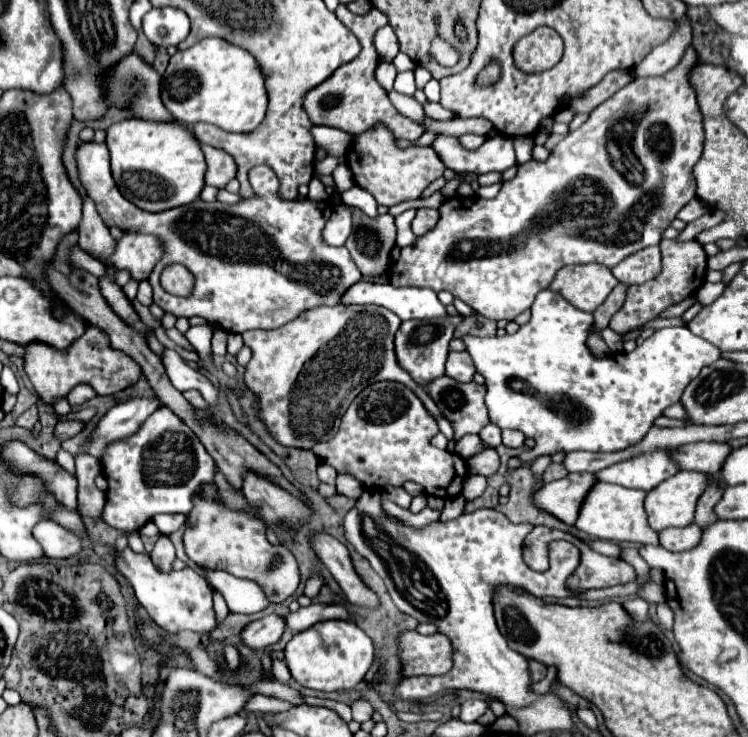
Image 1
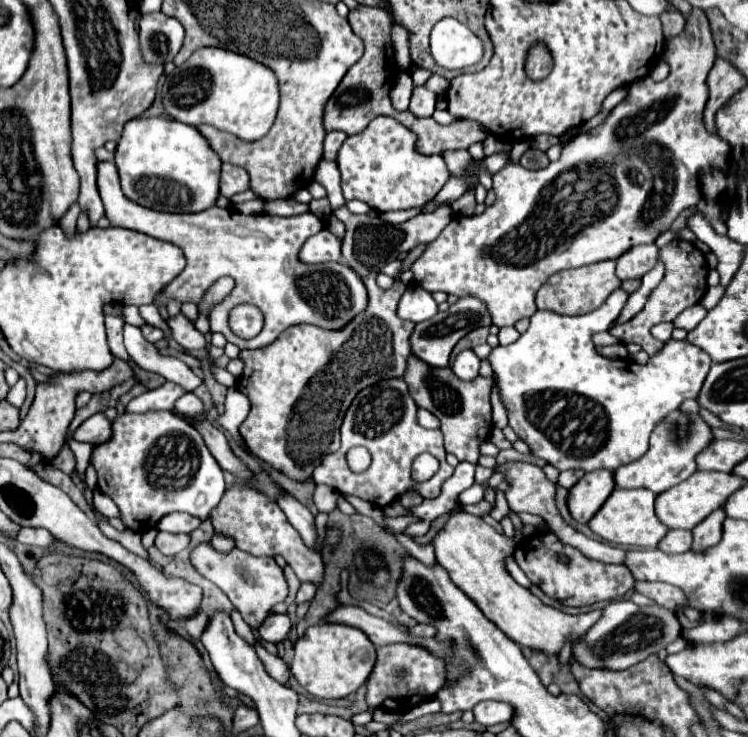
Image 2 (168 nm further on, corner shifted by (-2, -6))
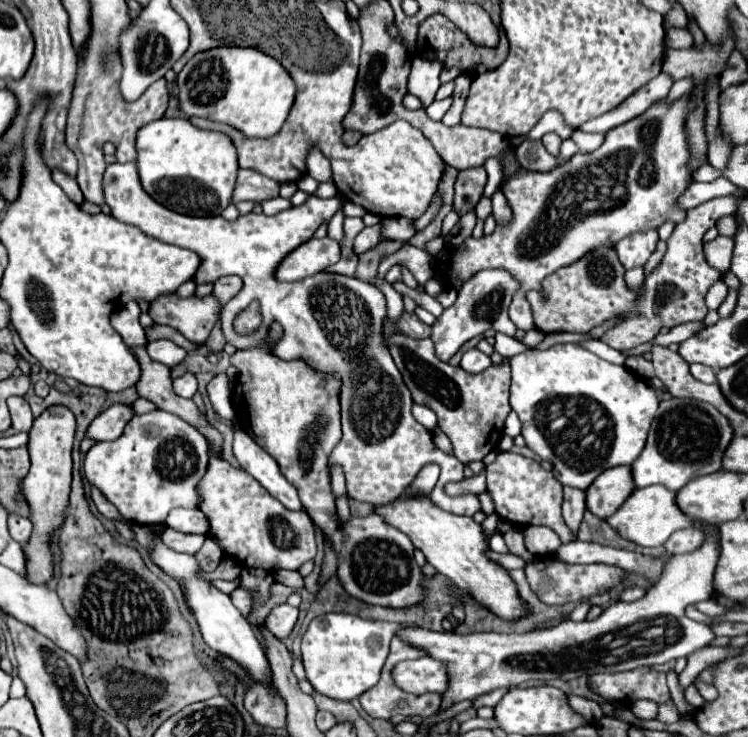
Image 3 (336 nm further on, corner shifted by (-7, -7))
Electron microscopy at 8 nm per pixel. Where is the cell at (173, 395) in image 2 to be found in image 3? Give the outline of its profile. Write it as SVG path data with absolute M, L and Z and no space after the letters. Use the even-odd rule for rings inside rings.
M187 371L183 377L179 377L179 379L173 381L173 389L175 389L175 393L179 397L189 397L191 399L195 395L195 391L197 391L197 379L195 379L195 375Z

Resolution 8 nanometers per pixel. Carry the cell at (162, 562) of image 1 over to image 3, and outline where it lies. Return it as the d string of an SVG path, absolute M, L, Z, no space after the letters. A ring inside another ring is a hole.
M171 527L165 529L163 533L163 541L165 545L169 545L173 551L179 551L179 553L197 553L201 547L203 547L203 541L205 541L205 535L197 535L197 533L179 533L179 531L173 531Z

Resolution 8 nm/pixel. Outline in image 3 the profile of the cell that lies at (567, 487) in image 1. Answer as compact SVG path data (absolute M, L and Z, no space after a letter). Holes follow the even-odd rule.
M629 465L605 469L587 489L587 509L597 517L607 519L621 507L621 503L625 503L633 491L635 483L631 483Z

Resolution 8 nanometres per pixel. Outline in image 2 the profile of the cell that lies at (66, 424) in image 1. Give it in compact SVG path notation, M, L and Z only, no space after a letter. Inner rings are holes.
M94 414L90 416L82 426L76 428L74 440L78 442L88 442L88 444L100 444L108 442L110 438L110 422L104 418L104 414Z

